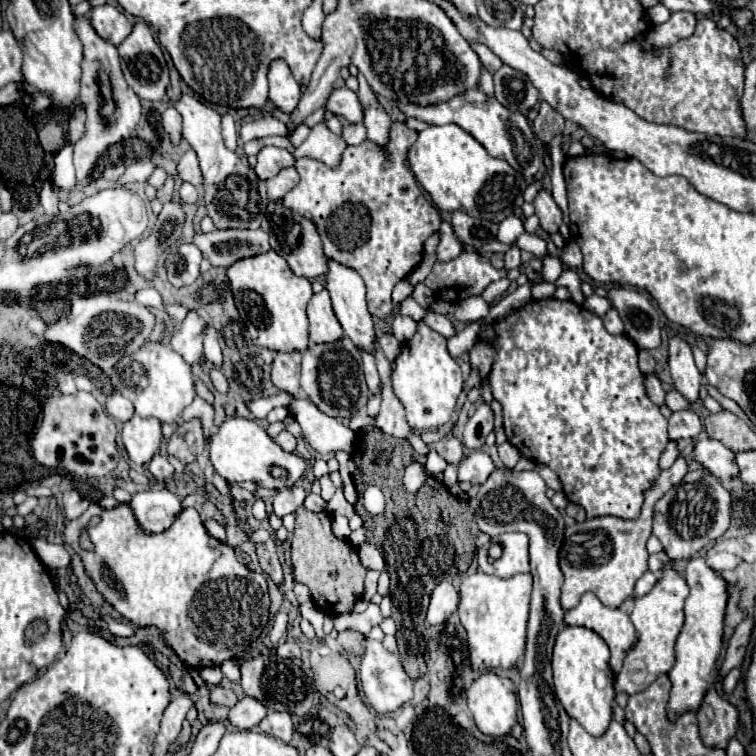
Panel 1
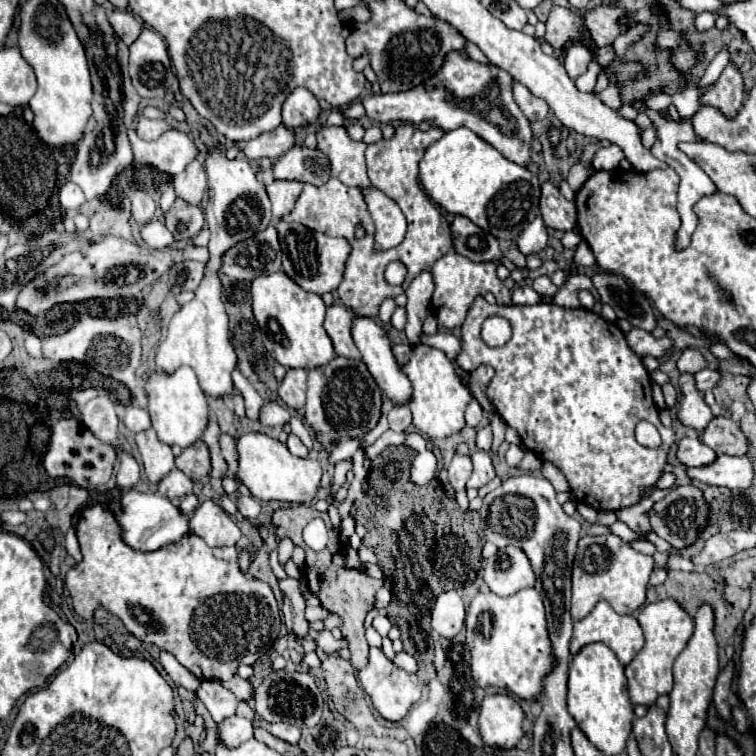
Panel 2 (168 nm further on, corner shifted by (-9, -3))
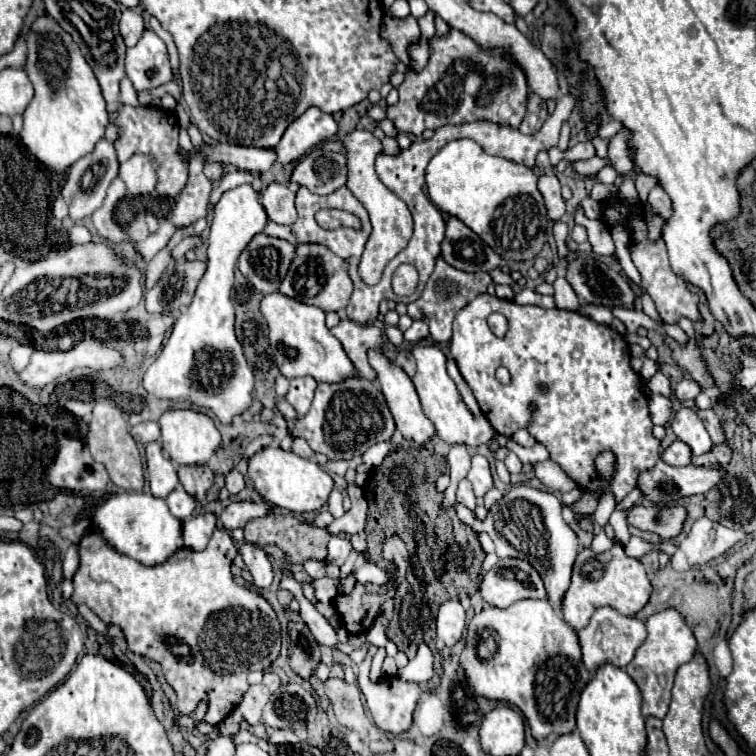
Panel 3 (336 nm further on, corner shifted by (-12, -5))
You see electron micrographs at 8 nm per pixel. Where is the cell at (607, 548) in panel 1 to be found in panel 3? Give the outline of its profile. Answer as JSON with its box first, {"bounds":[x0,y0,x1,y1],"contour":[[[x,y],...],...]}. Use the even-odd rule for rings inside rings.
{"bounds":[562,545,652,629],"contour":[[[614,545],[606,553],[592,553],[592,549],[584,549],[578,553],[574,569],[572,569],[572,583],[562,597],[562,615],[564,621],[578,629],[584,629],[594,613],[594,609],[610,605],[622,615],[636,615],[650,599],[652,585],[648,581],[646,569],[638,559],[626,557],[620,545]]]}

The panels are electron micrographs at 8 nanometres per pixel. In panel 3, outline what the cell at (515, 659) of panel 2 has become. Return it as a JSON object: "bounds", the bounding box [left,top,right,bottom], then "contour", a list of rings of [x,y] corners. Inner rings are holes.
{"bounds":[460,599,592,741],"contour":[[[546,599],[516,601],[508,609],[486,605],[468,625],[460,667],[480,697],[516,705],[524,713],[536,741],[576,731],[578,699],[584,685],[592,679],[582,663],[576,631],[562,621]],[[484,629],[496,637],[496,653],[492,657],[480,657],[480,633]]]}

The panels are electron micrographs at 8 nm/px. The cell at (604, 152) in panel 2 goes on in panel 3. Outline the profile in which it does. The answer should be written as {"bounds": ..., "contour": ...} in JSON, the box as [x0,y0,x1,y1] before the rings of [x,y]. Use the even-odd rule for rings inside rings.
{"bounds":[572,157,610,177],"contour":[[[592,157],[592,159],[586,159],[586,161],[576,161],[576,163],[572,163],[572,167],[574,167],[576,173],[580,173],[584,177],[584,175],[598,173],[606,163],[610,163],[610,161],[608,159],[600,159],[600,157]]]}

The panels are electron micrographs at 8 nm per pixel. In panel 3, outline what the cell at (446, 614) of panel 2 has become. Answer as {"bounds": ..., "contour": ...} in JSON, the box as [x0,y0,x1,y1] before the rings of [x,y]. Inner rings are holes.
{"bounds":[436,601,466,647],"contour":[[[446,601],[442,603],[438,615],[436,615],[436,627],[438,627],[438,639],[452,647],[462,637],[462,631],[466,627],[466,613],[460,605],[460,601]]]}

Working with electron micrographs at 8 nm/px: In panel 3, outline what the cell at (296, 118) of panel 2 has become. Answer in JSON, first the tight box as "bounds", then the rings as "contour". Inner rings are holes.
{"bounds":[276,107,338,165],"contour":[[[310,107],[302,117],[298,117],[284,133],[282,141],[276,147],[278,163],[288,165],[298,161],[314,145],[330,141],[338,133],[338,123],[332,115],[322,113],[316,107]]]}

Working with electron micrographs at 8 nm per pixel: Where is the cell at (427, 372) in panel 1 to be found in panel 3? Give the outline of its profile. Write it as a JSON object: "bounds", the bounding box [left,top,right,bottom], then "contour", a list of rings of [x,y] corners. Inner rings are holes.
{"bounds":[412,345,495,449],"contour":[[[420,345],[420,347],[414,347],[412,353],[414,353],[416,365],[418,365],[418,371],[416,371],[412,381],[414,381],[414,387],[418,391],[424,415],[434,423],[438,437],[442,437],[450,445],[466,445],[472,449],[476,449],[482,443],[488,443],[494,437],[495,431],[486,417],[474,417],[466,409],[466,405],[464,405],[464,401],[456,389],[456,383],[446,373],[444,353],[436,345],[426,345],[426,347]]]}

